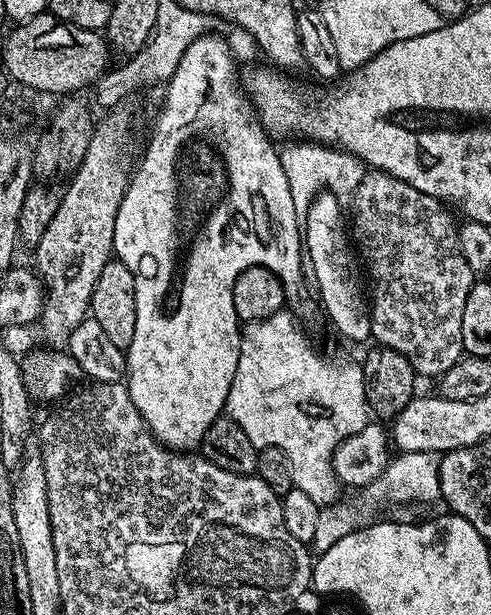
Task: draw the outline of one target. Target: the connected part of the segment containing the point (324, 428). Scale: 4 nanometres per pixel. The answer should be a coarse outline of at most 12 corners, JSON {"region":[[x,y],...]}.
{"region":[[292,311],[241,330],[225,412],[323,506],[322,553],[440,497],[443,454],[394,455],[337,500],[333,451],[370,423],[360,366]]}

